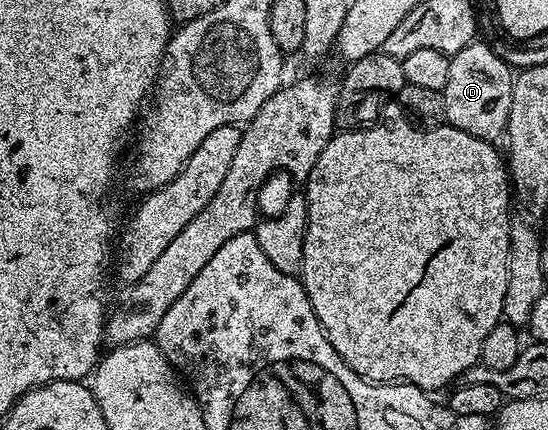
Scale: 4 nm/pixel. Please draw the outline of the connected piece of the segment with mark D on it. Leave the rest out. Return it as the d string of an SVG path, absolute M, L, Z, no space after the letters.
M480 42L467 43L450 58L450 78L446 80L446 89L442 92L446 123L462 129L462 133L470 133L470 137L496 141L508 130L514 71L504 64L498 52L491 51Z

